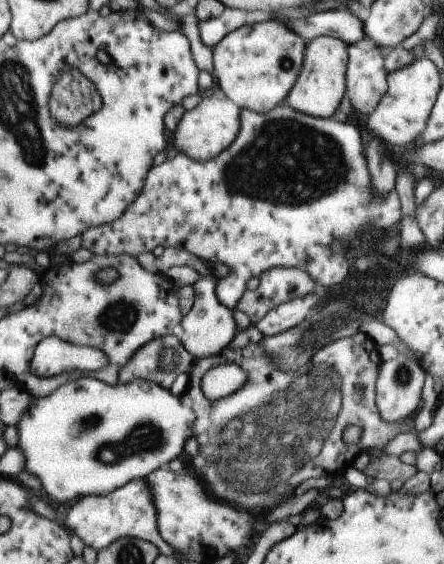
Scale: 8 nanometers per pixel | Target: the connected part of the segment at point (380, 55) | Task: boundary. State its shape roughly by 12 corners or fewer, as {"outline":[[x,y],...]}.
{"outline":[[352,43],[347,94],[370,117],[389,91],[388,52]]}

